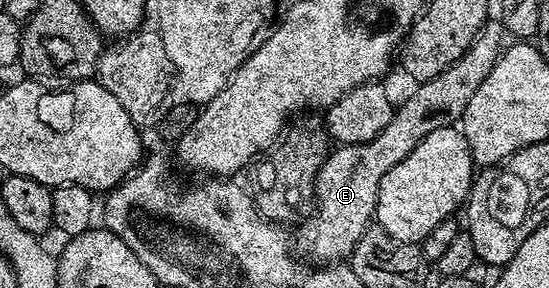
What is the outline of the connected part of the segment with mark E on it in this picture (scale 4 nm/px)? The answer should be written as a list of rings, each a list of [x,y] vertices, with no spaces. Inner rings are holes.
[[[487,18],[472,45],[444,73],[419,82],[418,87],[403,103],[399,102],[392,121],[372,141],[338,145],[327,154],[312,184],[312,195],[318,198],[318,215],[314,215],[298,231],[296,247],[307,255],[307,260],[318,265],[329,265],[345,260],[354,251],[356,241],[371,226],[378,210],[380,181],[392,165],[400,165],[428,133],[453,127],[461,120],[472,93],[480,89],[484,77],[492,73],[499,55],[508,43],[508,32],[501,18]]]

